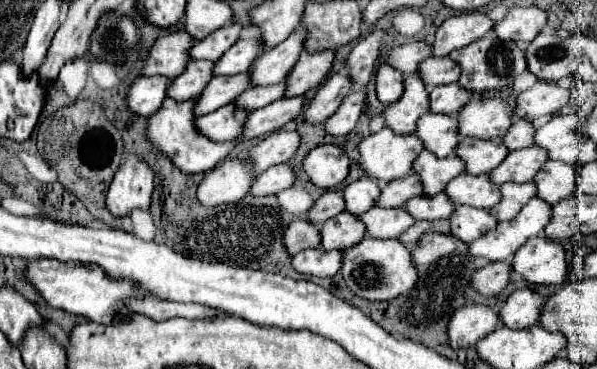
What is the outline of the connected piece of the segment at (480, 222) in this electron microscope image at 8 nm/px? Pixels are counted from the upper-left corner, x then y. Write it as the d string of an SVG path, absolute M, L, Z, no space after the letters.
M457 206L451 216L451 236L463 240L463 242L473 242L481 234L493 230L497 226L495 218L489 218L487 210L473 210L471 206Z

